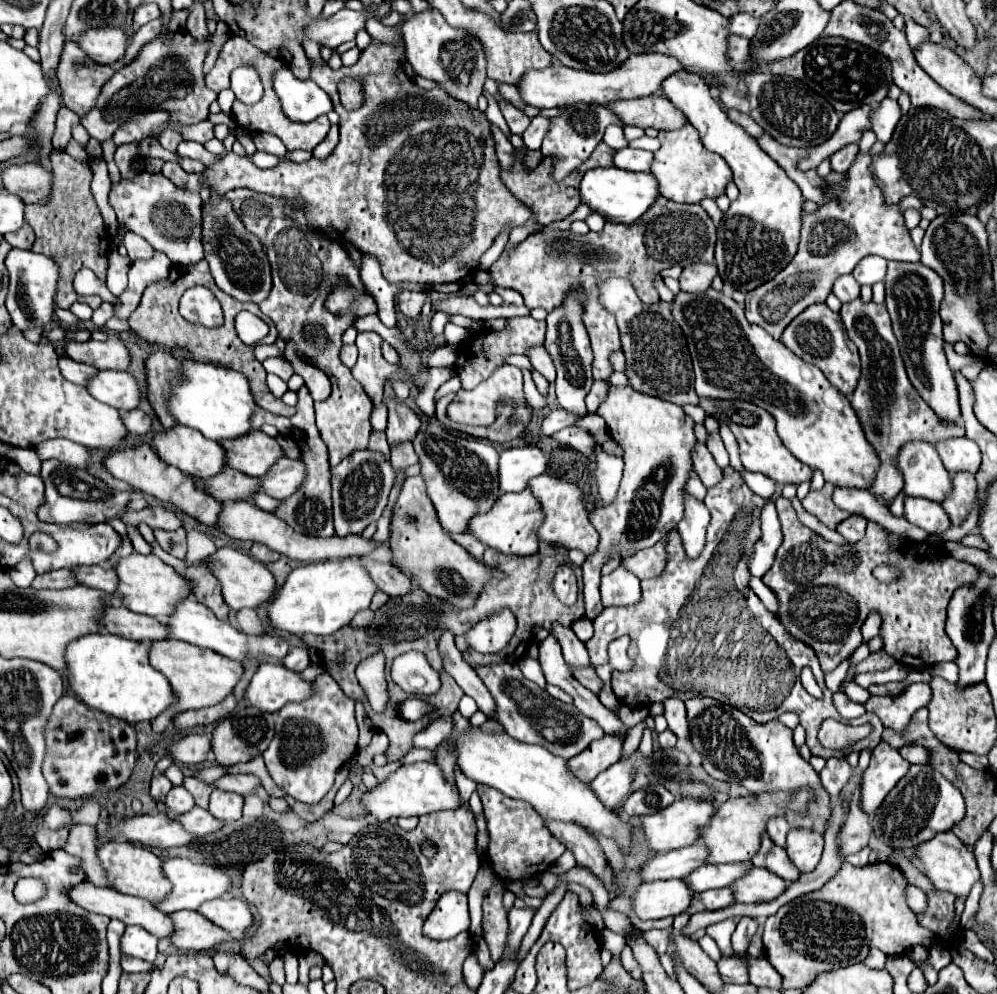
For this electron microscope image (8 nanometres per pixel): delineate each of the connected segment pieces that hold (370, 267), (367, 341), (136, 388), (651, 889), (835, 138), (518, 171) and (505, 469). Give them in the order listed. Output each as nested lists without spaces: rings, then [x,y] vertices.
[[[362,255],[362,267],[360,267],[360,277],[364,283],[364,289],[376,299],[378,303],[378,317],[384,325],[396,327],[396,311],[394,311],[394,297],[402,289],[407,288],[412,292],[427,292],[429,288],[421,283],[404,282],[394,285],[388,283],[380,271],[380,263],[372,255]]]
[[[359,332],[356,347],[358,347],[358,361],[352,367],[352,375],[364,387],[364,391],[376,406],[383,399],[384,379],[388,375],[394,375],[400,367],[390,365],[382,357],[382,337],[378,333]]]
[[[100,371],[86,385],[88,393],[118,411],[132,411],[140,405],[140,385],[126,371]]]
[[[682,879],[644,883],[634,893],[634,911],[640,919],[660,919],[684,913],[696,893]]]
[[[864,105],[860,109],[852,109],[848,115],[842,117],[836,133],[822,145],[818,145],[816,149],[808,151],[808,157],[802,159],[798,163],[800,169],[812,169],[812,167],[818,167],[822,159],[834,155],[838,149],[842,149],[844,145],[848,143],[858,143],[862,133],[872,129],[870,125],[870,115],[872,115],[872,107],[870,105]]]
[[[604,141],[594,149],[594,153],[578,167],[574,169],[568,177],[564,177],[564,181],[552,181],[552,157],[544,157],[540,161],[540,165],[526,173],[524,171],[524,165],[522,165],[522,157],[516,155],[516,163],[514,163],[514,169],[512,171],[502,171],[502,183],[512,191],[512,195],[522,201],[528,209],[532,209],[534,213],[538,213],[538,219],[542,225],[550,225],[554,221],[562,221],[566,219],[570,213],[574,213],[574,209],[582,203],[580,201],[580,181],[582,181],[582,175],[588,171],[588,169],[594,169],[594,167],[612,167],[612,153],[614,149],[610,149]]]
[[[526,445],[514,447],[500,453],[500,491],[520,493],[528,487],[532,477],[538,477],[546,471],[548,459],[542,449]]]

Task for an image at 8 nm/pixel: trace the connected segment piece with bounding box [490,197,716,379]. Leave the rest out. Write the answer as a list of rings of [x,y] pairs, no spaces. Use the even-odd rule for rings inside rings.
[[[658,197],[648,211],[648,227],[640,219],[632,225],[616,225],[608,221],[600,233],[590,231],[586,235],[576,235],[572,231],[560,229],[532,233],[514,249],[502,253],[502,257],[490,267],[490,275],[500,287],[516,289],[520,295],[524,295],[524,303],[528,307],[542,307],[548,311],[560,307],[570,289],[576,289],[580,293],[584,291],[586,299],[582,321],[586,325],[591,349],[594,351],[592,373],[594,379],[608,379],[614,373],[610,355],[614,351],[620,351],[622,343],[616,319],[598,303],[598,281],[604,281],[608,277],[626,277],[634,283],[634,289],[644,303],[656,303],[660,297],[654,287],[654,279],[660,275],[660,271],[672,265],[692,265],[696,261],[714,263],[714,245],[716,225],[700,205],[674,203]],[[508,253],[568,253],[568,257],[508,257]]]

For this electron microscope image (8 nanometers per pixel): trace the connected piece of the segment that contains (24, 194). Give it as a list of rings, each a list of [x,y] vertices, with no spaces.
[[[40,163],[10,165],[2,173],[6,191],[22,197],[26,203],[46,203],[52,189],[52,173]]]

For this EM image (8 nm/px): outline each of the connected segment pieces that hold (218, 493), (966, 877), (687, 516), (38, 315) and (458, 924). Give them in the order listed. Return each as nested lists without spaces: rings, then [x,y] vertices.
[[[232,467],[208,479],[196,479],[196,485],[220,501],[250,501],[252,493],[260,491],[260,479],[248,477]]]
[[[952,831],[938,833],[932,841],[924,843],[924,845],[918,845],[914,851],[916,851],[916,855],[918,855],[920,863],[922,863],[922,867],[920,867],[922,873],[928,879],[932,879],[934,887],[940,889],[940,891],[954,893],[956,897],[968,897],[972,885],[980,879],[980,871],[978,871],[972,849],[966,847]]]
[[[684,493],[684,517],[678,523],[678,531],[682,535],[684,549],[688,557],[698,557],[704,549],[706,527],[710,521],[710,513],[704,503],[700,503],[690,493]]]
[[[12,249],[6,255],[6,269],[10,279],[10,291],[6,297],[6,309],[12,317],[12,323],[20,329],[32,329],[32,327],[46,327],[54,319],[54,297],[56,297],[56,285],[58,285],[58,265],[52,261],[52,257],[38,255],[32,251]]]
[[[444,893],[424,923],[424,935],[436,941],[452,939],[470,927],[468,899],[464,893]]]

